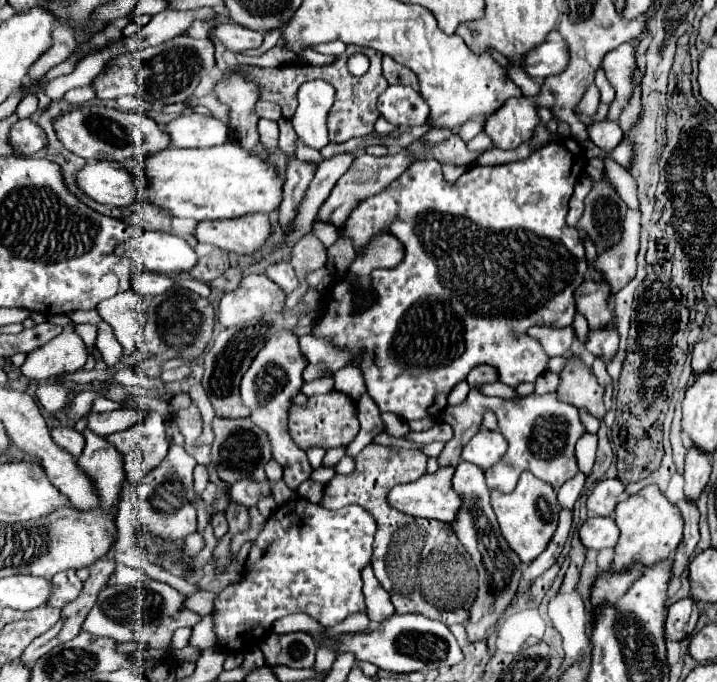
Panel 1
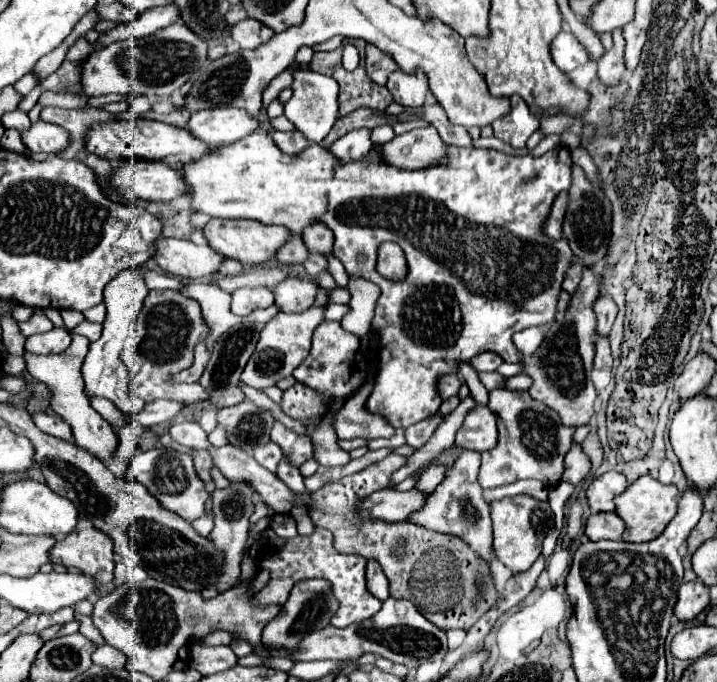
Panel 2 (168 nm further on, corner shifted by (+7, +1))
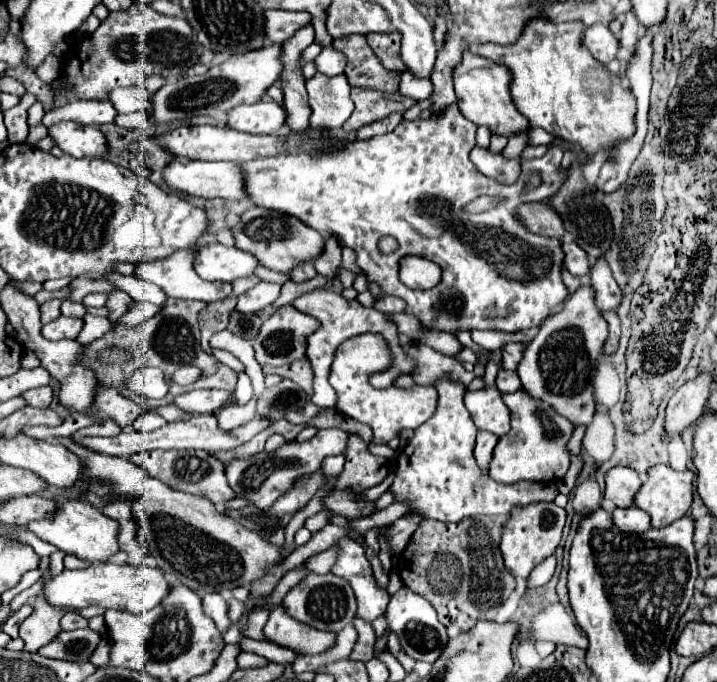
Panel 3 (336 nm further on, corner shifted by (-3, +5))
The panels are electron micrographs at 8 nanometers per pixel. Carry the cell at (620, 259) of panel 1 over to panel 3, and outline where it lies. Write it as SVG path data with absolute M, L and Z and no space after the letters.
M586 283L574 295L570 295L560 313L542 323L538 335L526 345L522 361L518 363L522 389L552 405L574 425L590 425L596 413L594 369L598 367L598 357L604 349L606 337L608 323L594 305L594 289L590 289Z

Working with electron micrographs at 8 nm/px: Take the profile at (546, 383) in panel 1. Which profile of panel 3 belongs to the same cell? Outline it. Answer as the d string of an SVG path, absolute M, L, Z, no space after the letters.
M498 371L496 387L500 389L500 393L514 393L514 391L522 389L516 371Z

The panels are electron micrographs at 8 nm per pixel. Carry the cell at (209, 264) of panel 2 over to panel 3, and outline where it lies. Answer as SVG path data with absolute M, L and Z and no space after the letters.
M208 243L196 249L194 267L196 273L206 281L226 281L248 277L254 273L258 259L246 251L226 247L222 243Z

